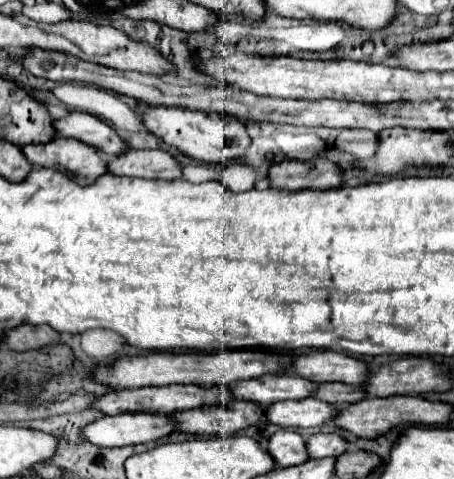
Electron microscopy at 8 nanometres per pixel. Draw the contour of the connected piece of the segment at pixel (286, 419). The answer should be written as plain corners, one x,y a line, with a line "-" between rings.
319,399
303,401
281,401
263,409
263,415
269,423
279,427
317,427
333,419
339,405
327,405

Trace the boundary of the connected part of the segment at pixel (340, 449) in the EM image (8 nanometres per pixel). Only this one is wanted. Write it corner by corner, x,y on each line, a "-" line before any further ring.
335,433
331,435
313,435
307,439
307,455
309,459
323,459
323,457
339,457
347,451
347,441

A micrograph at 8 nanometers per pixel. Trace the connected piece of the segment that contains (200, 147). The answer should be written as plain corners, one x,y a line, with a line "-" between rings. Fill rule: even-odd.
137,101
135,111
141,117
141,123
167,145
177,147
181,153
203,161
203,163
219,163
227,165
229,161
237,161
245,157
245,151
251,143
245,125
237,117
229,117
223,113
205,113
205,111
191,111
185,107
165,107
165,105
151,105

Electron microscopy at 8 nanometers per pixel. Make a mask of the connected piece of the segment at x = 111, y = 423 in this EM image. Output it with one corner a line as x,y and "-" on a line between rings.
121,413
113,417
101,417
81,429
87,443
97,447
125,447
161,439
173,433
173,423
165,415
145,413

